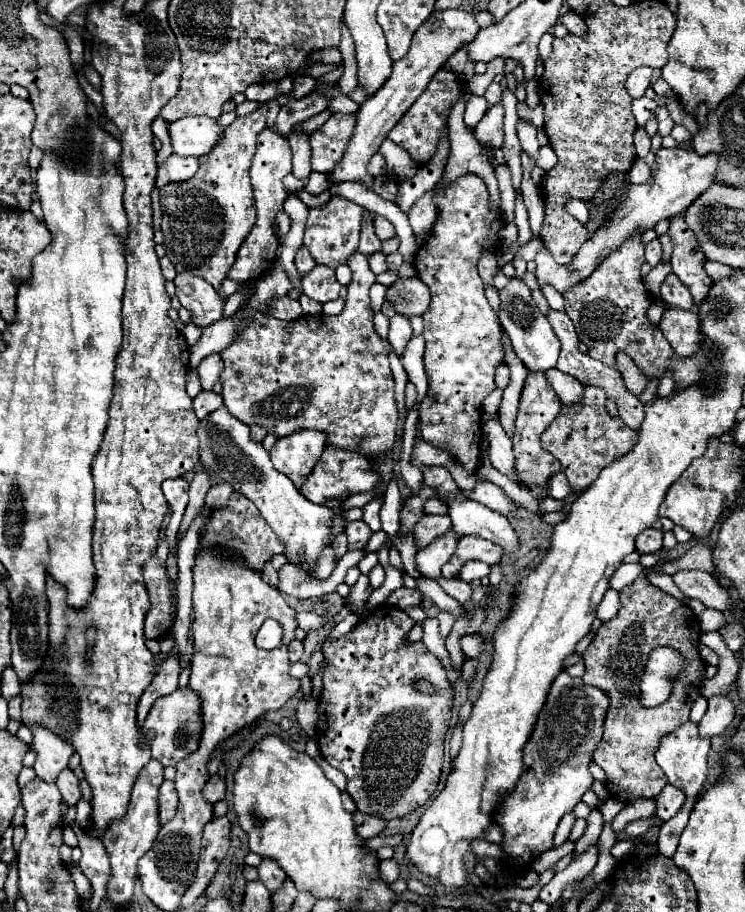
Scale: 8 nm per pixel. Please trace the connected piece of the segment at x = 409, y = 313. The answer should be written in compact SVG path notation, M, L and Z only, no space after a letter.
M419 276L397 278L395 284L387 286L385 302L389 302L397 314L405 318L413 318L427 312L431 294Z

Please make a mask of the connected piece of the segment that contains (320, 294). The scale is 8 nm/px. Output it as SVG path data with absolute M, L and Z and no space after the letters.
M315 266L311 272L305 274L303 278L303 292L315 300L315 302L329 302L339 298L341 284L335 278L335 270L329 266Z

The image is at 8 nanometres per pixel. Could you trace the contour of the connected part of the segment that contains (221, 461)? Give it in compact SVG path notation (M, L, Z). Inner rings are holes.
M225 406L211 412L207 418L203 418L199 422L197 438L201 442L199 456L201 456L203 468L207 472L217 474L221 480L231 484L237 492L241 492L251 502L255 502L261 516L267 520L267 524L273 528L273 532L283 542L287 560L291 564L295 564L299 570L303 570L309 578L313 578L319 554L325 548L333 546L331 524L333 524L335 516L341 516L345 522L361 520L361 516L363 516L363 512L359 508L351 508L345 514L341 514L335 508L307 502L307 498L303 498L299 488L285 474L279 474L273 468L267 450L249 438L249 426L243 422L237 422L237 418L231 416ZM301 552L303 552L303 564L299 560Z

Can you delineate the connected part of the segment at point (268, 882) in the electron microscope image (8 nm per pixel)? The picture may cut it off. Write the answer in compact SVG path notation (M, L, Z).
M263 858L261 864L257 866L259 870L259 880L267 886L269 892L275 892L277 888L281 888L281 884L285 882L285 874L283 874L283 868L279 868L279 864L271 858Z

